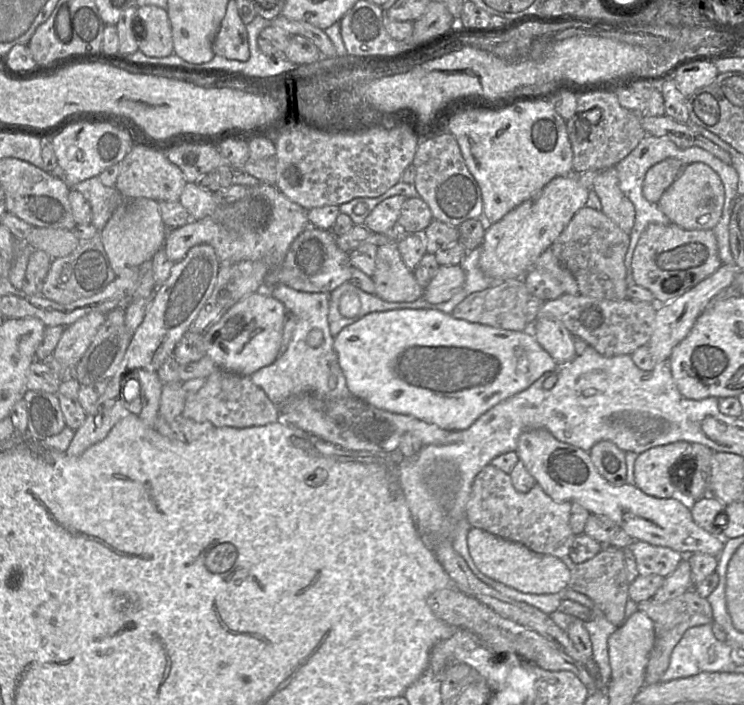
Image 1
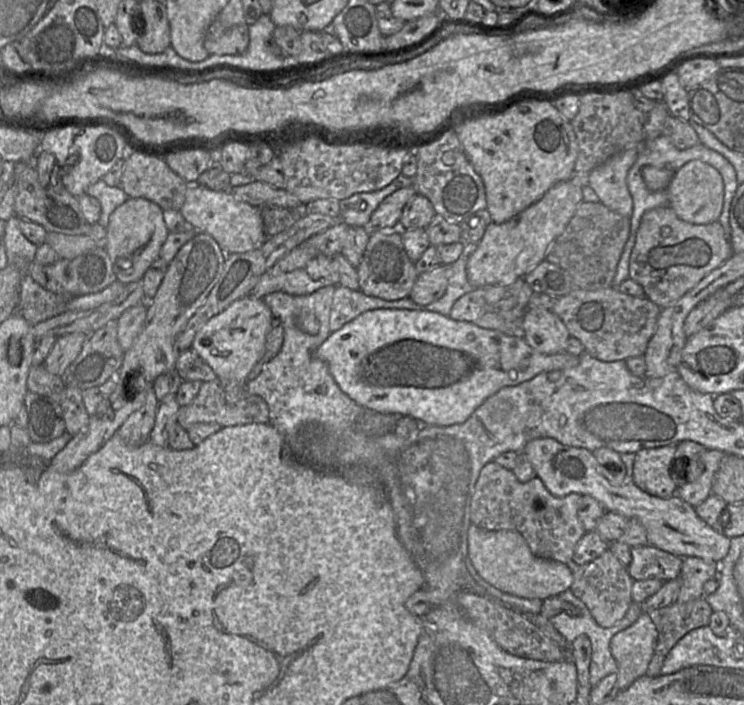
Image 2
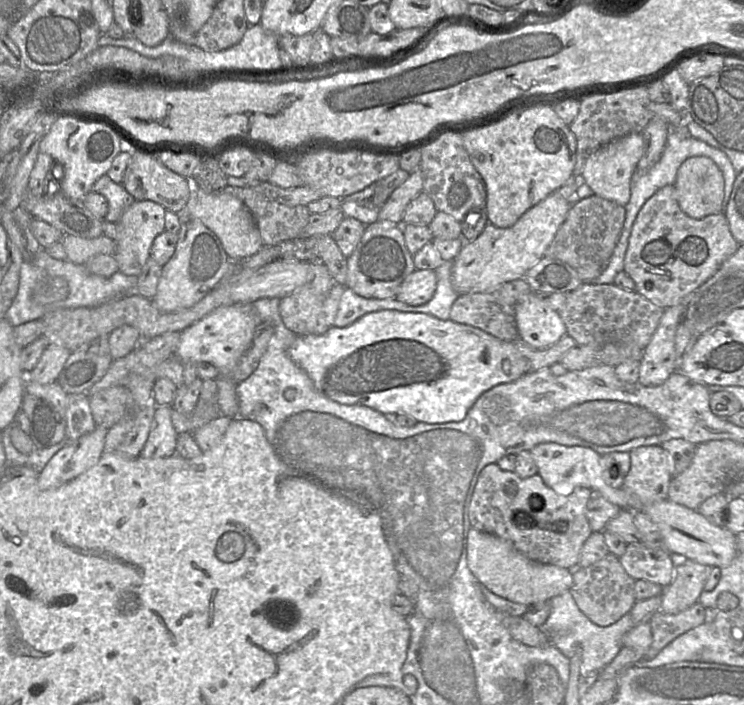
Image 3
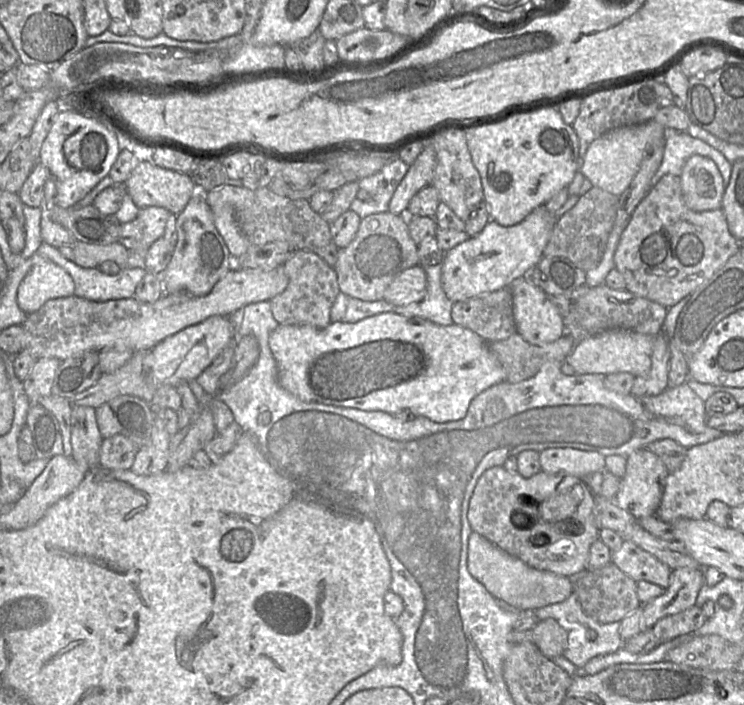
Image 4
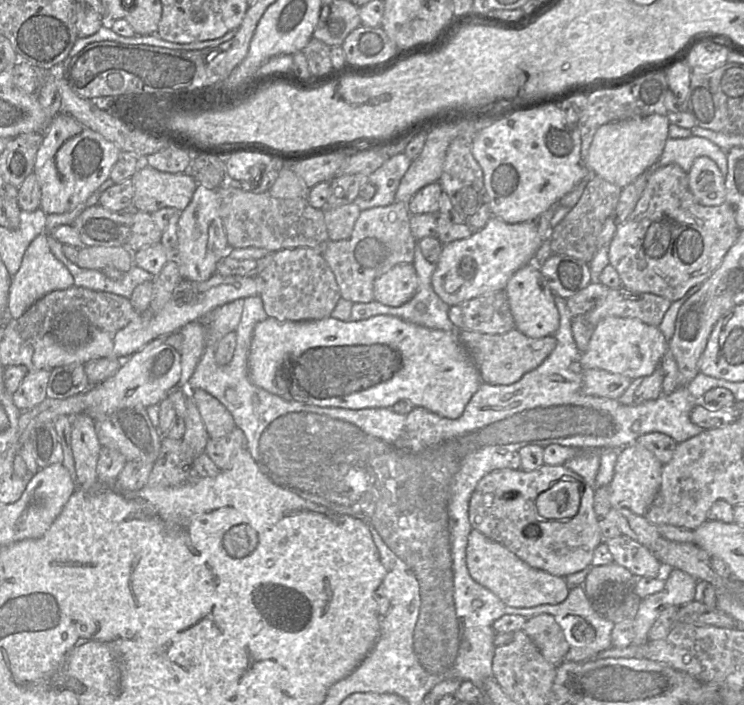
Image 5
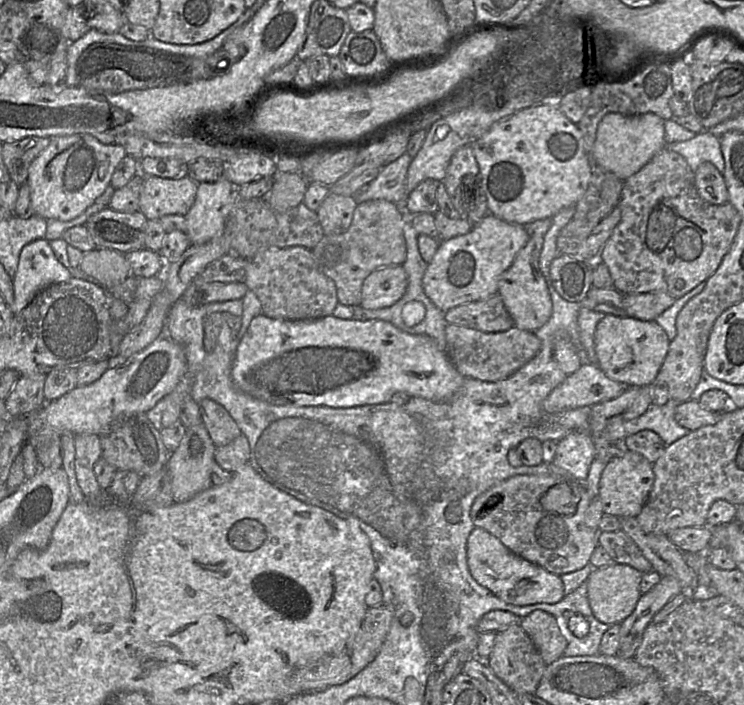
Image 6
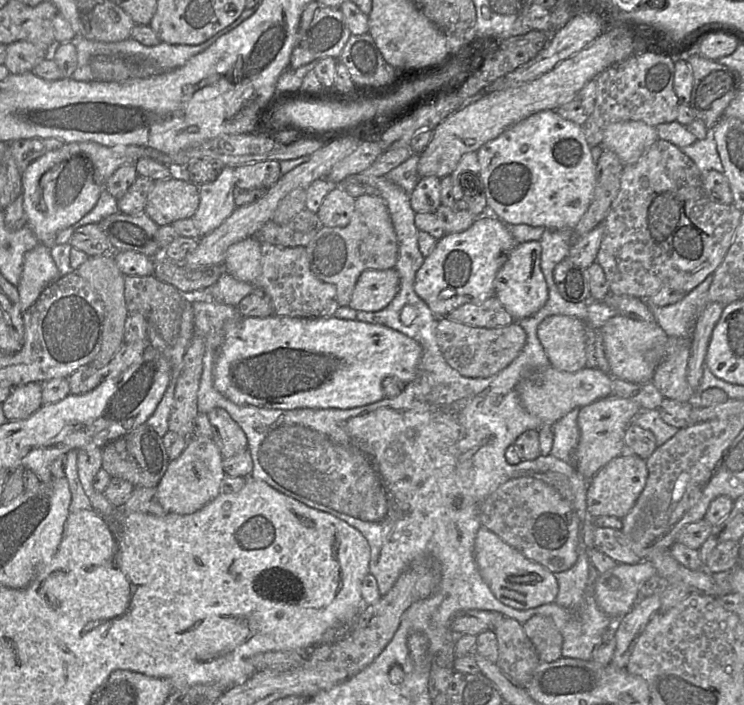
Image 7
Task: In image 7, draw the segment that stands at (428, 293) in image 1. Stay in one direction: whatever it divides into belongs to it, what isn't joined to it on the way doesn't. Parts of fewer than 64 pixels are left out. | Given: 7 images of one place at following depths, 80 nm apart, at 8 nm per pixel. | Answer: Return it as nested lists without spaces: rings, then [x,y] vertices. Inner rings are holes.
[[[394,268],[363,271],[354,287],[349,307],[376,312],[385,308],[399,291],[399,275]]]

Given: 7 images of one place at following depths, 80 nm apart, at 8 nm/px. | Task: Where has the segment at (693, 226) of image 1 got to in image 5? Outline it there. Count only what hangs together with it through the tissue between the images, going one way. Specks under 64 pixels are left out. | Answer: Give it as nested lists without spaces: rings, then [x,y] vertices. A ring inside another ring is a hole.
[[[706,156],[696,158],[688,174],[689,189],[703,206],[725,203],[725,179],[716,163]]]

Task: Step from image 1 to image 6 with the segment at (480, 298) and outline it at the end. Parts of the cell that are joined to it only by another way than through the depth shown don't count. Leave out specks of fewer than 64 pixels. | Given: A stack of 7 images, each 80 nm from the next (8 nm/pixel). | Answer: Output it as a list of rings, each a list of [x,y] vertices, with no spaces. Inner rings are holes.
[[[500,295],[470,302],[445,313],[448,324],[455,324],[482,332],[503,332],[514,326]]]

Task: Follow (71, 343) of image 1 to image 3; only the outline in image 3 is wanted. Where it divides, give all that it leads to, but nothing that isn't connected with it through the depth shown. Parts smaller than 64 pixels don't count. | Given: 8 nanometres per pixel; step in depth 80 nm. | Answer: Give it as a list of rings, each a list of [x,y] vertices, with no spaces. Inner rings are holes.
[[[49,345],[35,368],[26,374],[26,380],[41,384],[55,382],[71,353],[62,346]]]

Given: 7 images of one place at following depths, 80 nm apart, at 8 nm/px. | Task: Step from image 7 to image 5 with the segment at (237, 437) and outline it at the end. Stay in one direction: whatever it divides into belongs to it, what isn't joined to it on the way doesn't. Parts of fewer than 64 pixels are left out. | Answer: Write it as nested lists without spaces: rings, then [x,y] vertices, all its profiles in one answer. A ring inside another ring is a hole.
[[[195,389],[190,393],[198,407],[210,439],[223,437],[236,427],[231,413],[211,394],[202,389]]]

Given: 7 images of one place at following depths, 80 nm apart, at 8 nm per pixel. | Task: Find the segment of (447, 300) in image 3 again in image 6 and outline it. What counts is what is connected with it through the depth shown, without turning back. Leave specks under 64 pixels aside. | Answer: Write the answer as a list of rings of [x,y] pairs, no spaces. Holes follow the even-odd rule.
[[[394,203],[396,204],[399,212],[403,218],[403,234],[406,241],[407,256],[402,267],[407,273],[408,285],[403,297],[397,301],[394,305],[387,307],[386,311],[383,312],[365,312],[363,313],[361,320],[382,320],[391,323],[400,330],[413,335],[427,335],[434,338],[438,345],[446,350],[446,339],[445,329],[448,325],[445,320],[445,313],[438,309],[432,301],[426,296],[422,287],[422,279],[427,269],[428,263],[426,263],[420,255],[418,249],[417,232],[412,225],[412,216],[405,203]],[[367,315],[371,315],[367,318]]]

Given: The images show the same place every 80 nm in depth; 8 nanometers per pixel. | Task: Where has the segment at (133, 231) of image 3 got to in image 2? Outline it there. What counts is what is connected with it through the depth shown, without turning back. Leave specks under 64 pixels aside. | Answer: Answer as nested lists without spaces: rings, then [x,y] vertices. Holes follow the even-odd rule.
[[[129,198],[110,215],[106,227],[105,250],[116,278],[124,284],[140,280],[149,265],[159,257],[169,233],[163,219],[163,209],[145,198]]]

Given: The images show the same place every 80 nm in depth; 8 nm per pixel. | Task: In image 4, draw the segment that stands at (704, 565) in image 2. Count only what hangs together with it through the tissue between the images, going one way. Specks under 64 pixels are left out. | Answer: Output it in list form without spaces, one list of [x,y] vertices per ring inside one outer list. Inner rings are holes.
[[[681,567],[672,570],[669,586],[664,593],[642,605],[640,632],[652,628],[661,618],[694,606],[704,583],[703,568]]]

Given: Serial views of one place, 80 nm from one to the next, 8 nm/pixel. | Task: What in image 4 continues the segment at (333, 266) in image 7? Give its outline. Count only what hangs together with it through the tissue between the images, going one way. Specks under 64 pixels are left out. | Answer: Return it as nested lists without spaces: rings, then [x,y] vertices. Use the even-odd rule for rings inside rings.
[[[389,211],[369,215],[361,219],[358,231],[352,242],[339,249],[338,259],[334,266],[340,292],[349,298],[374,302],[383,300],[383,295],[388,285],[402,271],[418,265],[417,245],[409,233],[407,215],[395,215]]]

